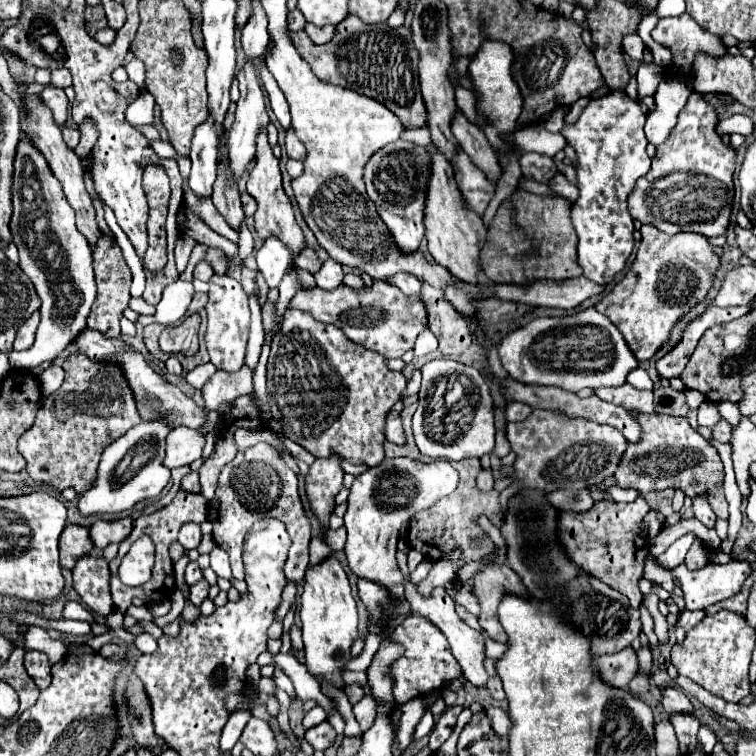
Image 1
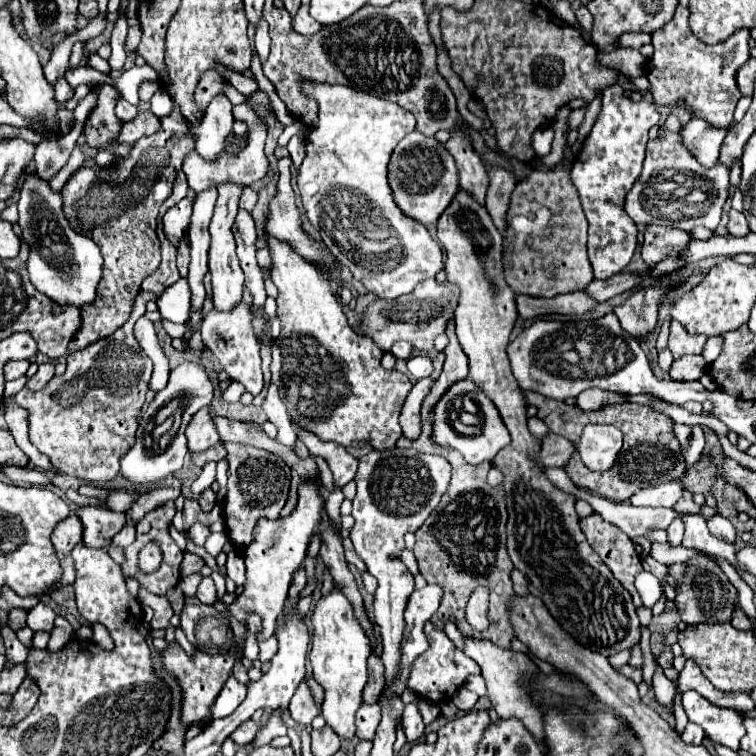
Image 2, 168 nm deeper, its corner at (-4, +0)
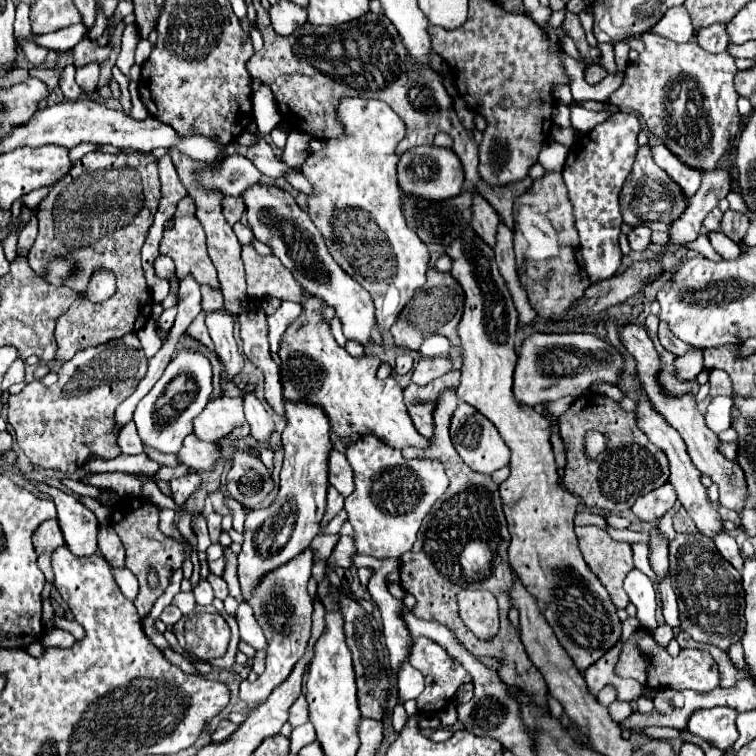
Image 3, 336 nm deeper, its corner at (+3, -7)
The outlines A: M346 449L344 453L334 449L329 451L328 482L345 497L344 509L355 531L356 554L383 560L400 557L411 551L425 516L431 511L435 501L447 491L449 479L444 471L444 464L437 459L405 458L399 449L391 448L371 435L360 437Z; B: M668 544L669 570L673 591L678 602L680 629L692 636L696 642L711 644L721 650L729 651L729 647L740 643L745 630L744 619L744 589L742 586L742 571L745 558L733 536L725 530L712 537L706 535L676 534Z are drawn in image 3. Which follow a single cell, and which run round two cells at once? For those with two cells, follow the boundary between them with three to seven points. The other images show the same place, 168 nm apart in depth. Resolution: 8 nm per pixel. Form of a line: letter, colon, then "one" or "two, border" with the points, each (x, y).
A: two, border (344, 453), (353, 474), (352, 491), (345, 497)
B: two, border (712, 537), (712, 542), (718, 553), (739, 571)

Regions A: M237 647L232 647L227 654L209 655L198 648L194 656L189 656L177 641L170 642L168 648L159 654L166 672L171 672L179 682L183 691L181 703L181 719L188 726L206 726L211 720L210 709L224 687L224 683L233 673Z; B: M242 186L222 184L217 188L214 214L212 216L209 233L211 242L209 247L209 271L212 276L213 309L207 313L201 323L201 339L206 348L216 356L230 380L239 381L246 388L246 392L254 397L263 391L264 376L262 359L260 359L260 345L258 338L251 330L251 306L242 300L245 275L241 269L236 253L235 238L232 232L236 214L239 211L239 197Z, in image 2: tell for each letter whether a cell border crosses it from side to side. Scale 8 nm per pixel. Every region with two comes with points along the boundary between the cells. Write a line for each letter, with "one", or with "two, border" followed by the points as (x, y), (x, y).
A: one
B: two, border (242, 300), (230, 311), (216, 311), (213, 309)

